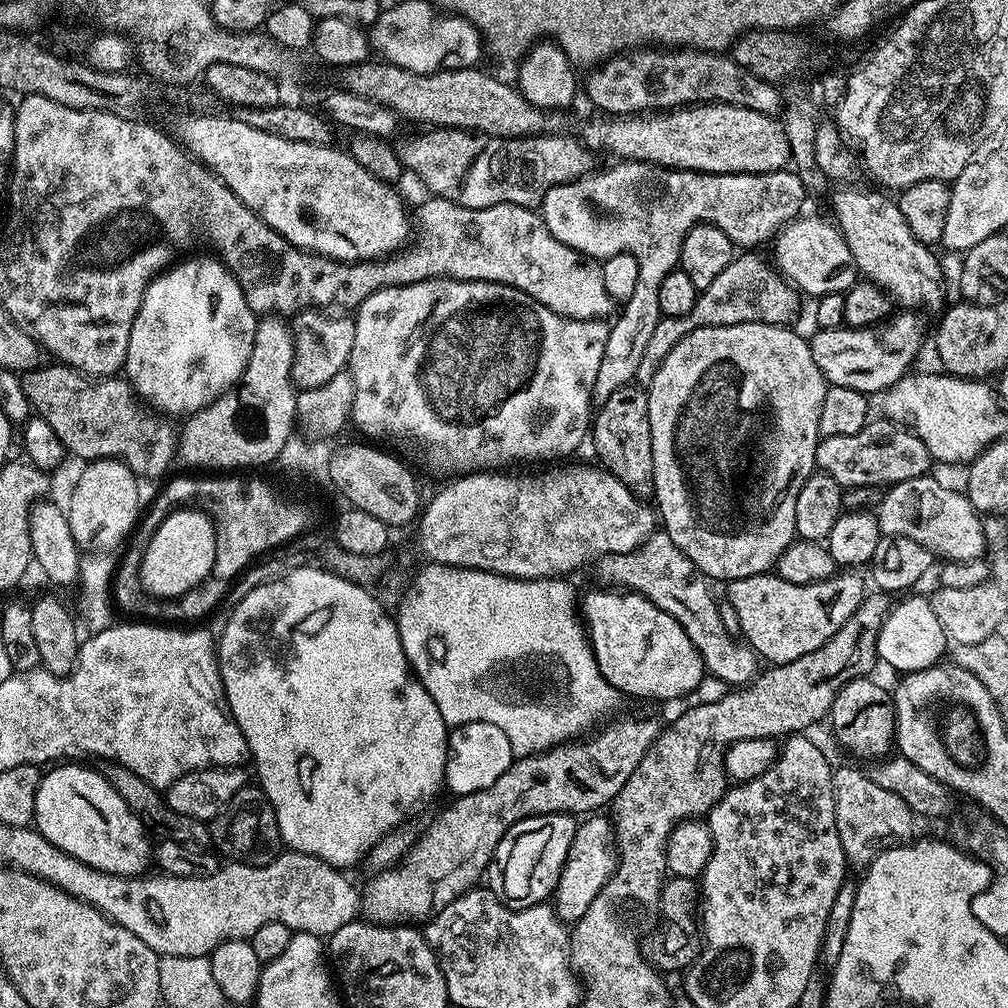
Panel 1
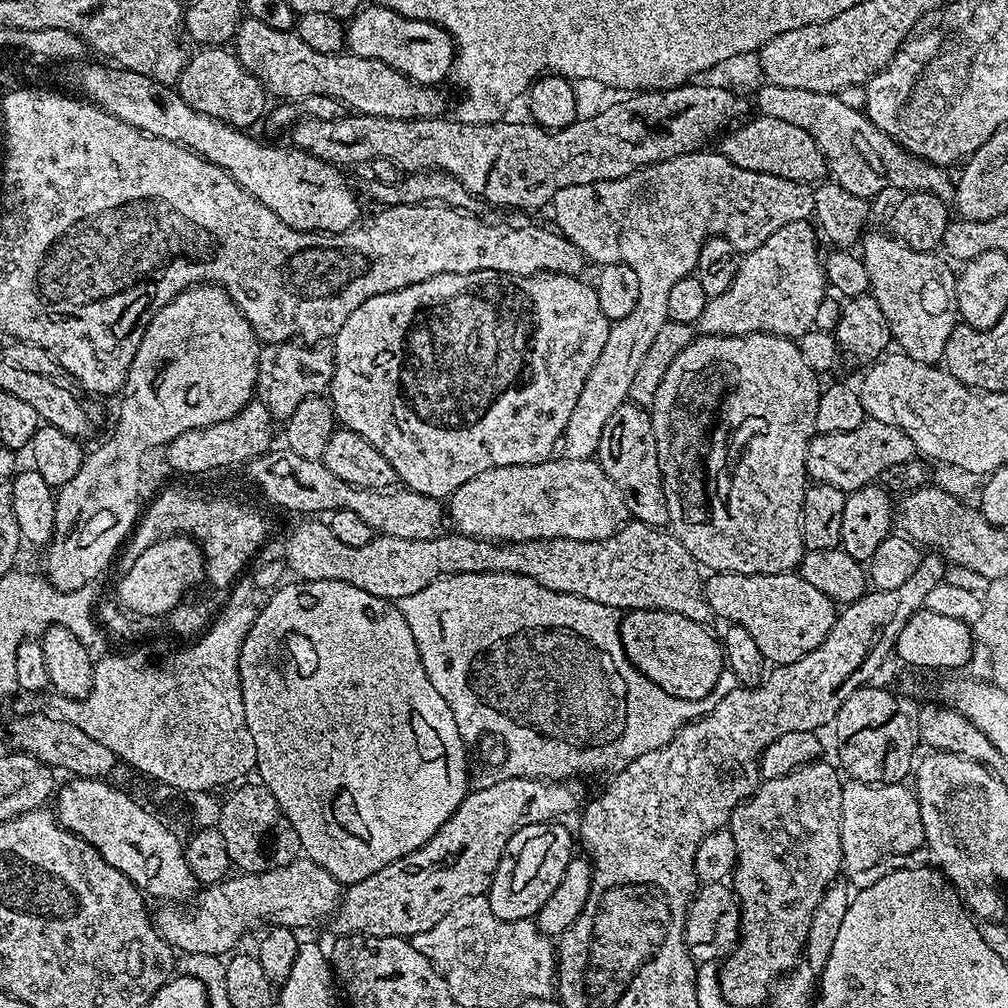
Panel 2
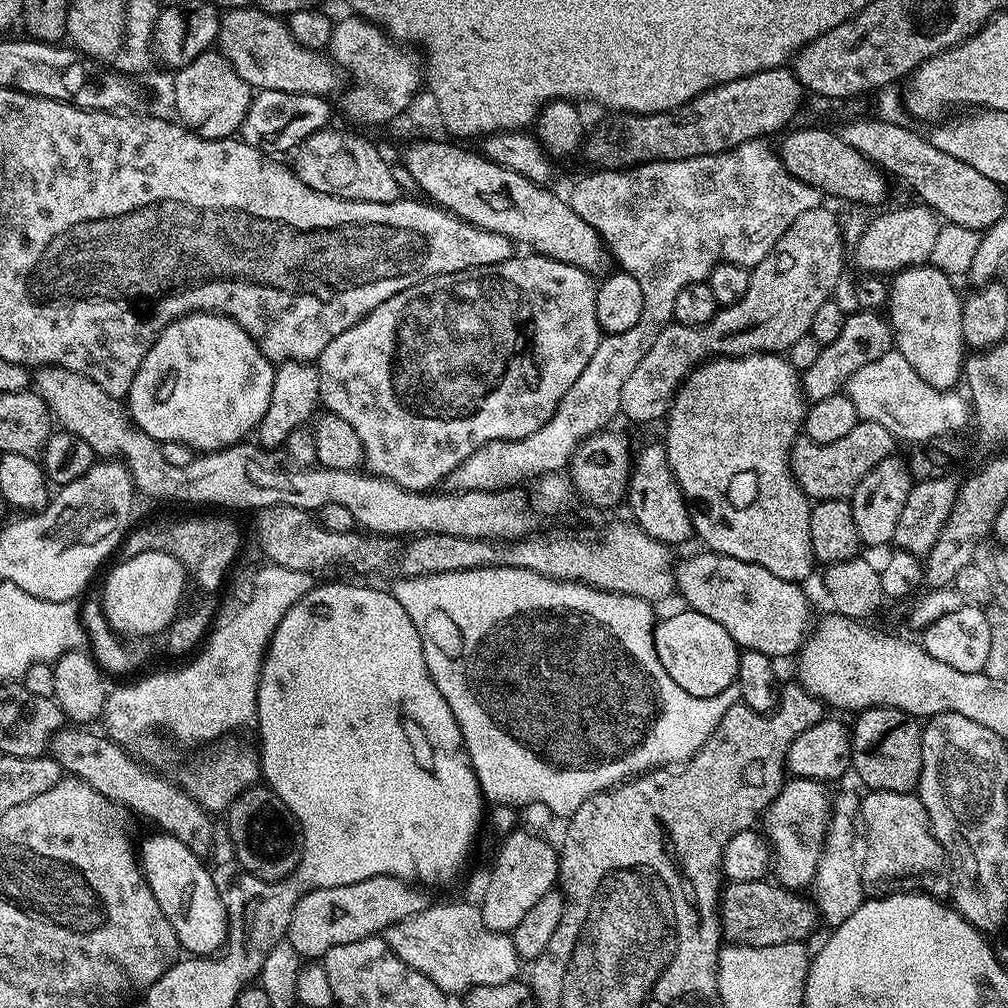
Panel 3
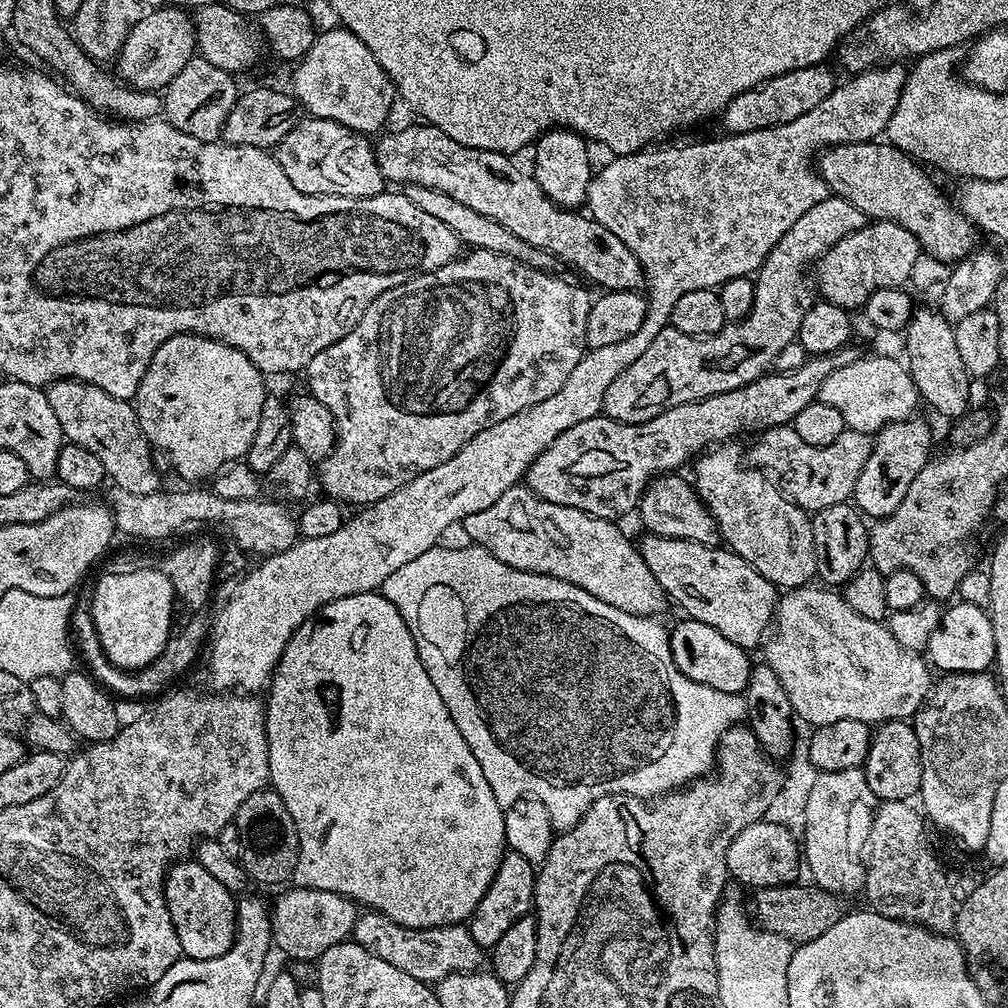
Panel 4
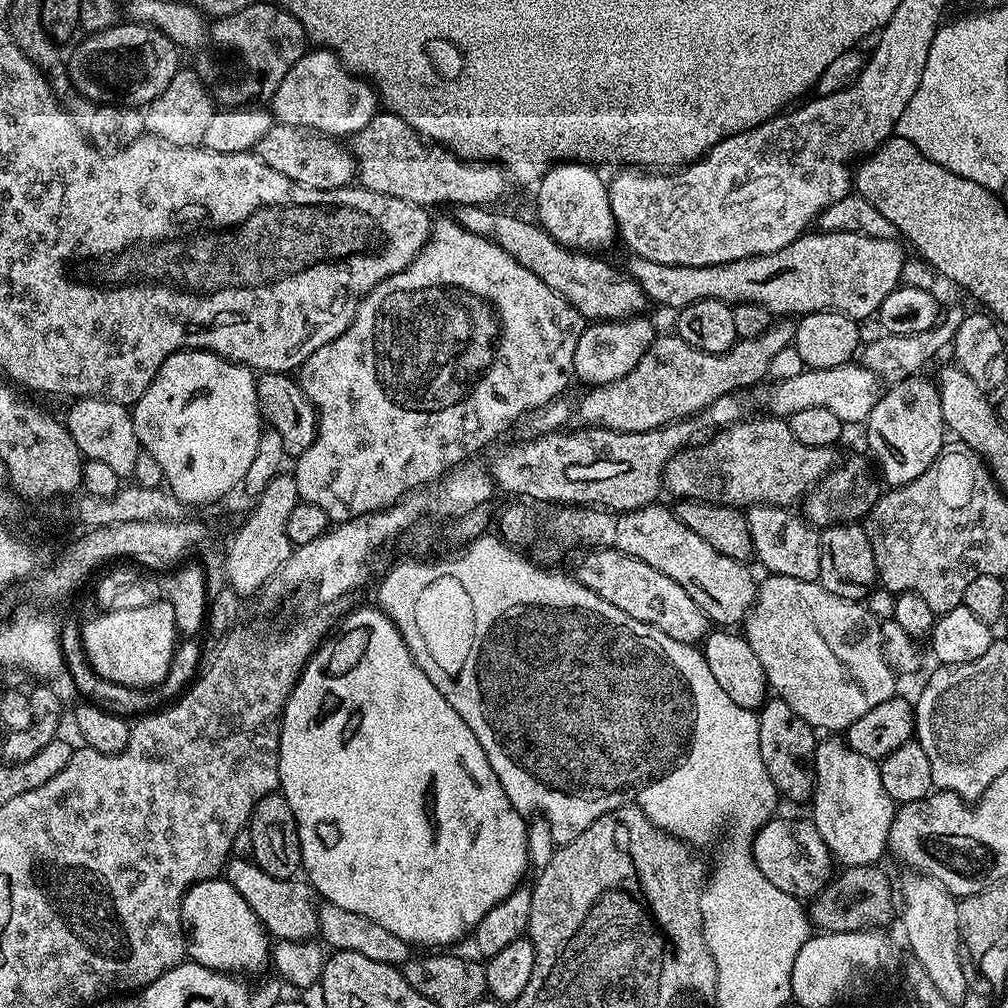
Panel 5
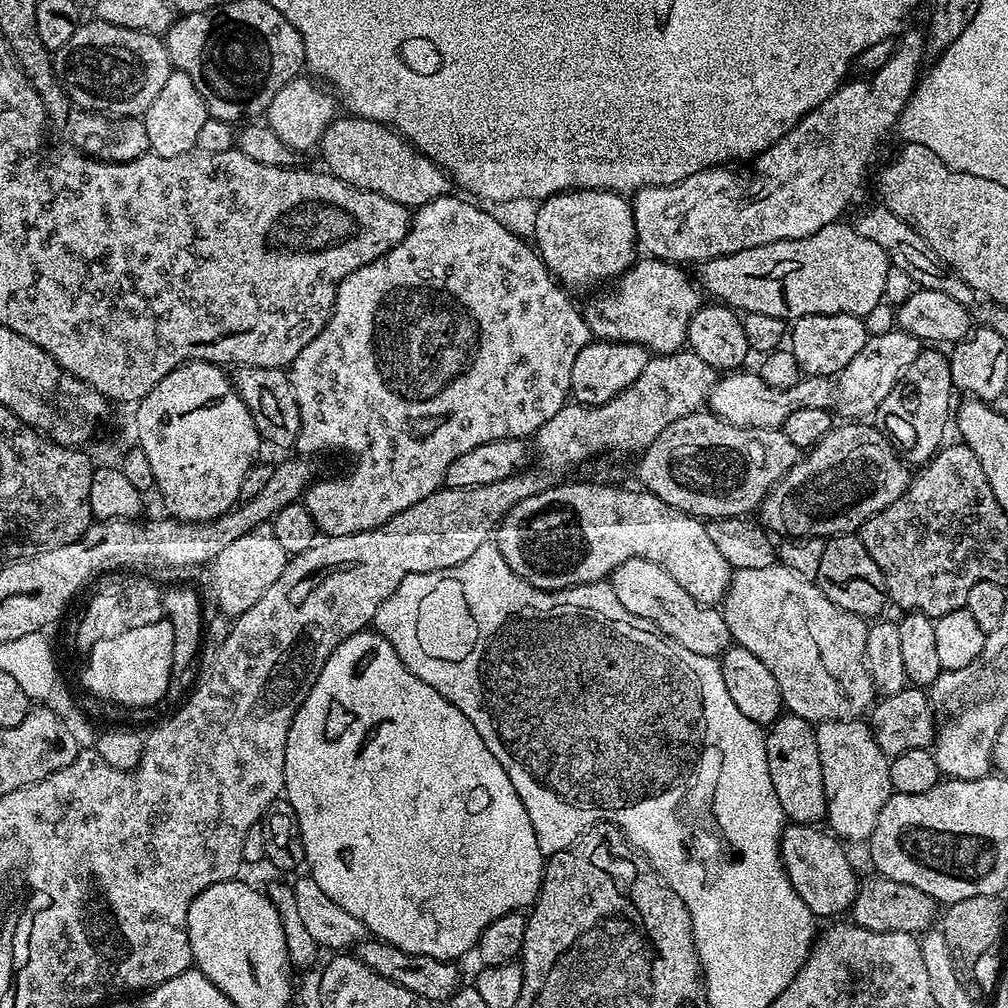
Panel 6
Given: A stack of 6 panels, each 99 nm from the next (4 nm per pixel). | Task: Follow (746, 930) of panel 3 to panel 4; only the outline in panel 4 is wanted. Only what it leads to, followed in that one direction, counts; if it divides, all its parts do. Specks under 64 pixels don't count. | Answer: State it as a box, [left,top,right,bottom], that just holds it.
[754,884,844,944]

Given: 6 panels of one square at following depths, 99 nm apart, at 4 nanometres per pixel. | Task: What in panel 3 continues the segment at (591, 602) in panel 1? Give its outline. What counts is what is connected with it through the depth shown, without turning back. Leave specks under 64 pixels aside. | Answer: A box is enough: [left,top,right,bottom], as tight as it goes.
[658,612,740,698]

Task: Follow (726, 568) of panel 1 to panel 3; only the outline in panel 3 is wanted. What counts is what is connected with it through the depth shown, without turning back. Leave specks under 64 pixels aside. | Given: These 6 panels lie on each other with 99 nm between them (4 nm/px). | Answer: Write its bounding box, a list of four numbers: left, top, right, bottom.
[666,354,802,552]

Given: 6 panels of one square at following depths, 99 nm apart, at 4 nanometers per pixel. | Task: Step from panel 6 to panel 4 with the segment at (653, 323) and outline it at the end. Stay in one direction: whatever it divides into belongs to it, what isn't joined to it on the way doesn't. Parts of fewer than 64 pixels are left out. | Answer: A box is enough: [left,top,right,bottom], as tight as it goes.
[402,184,558,272]

